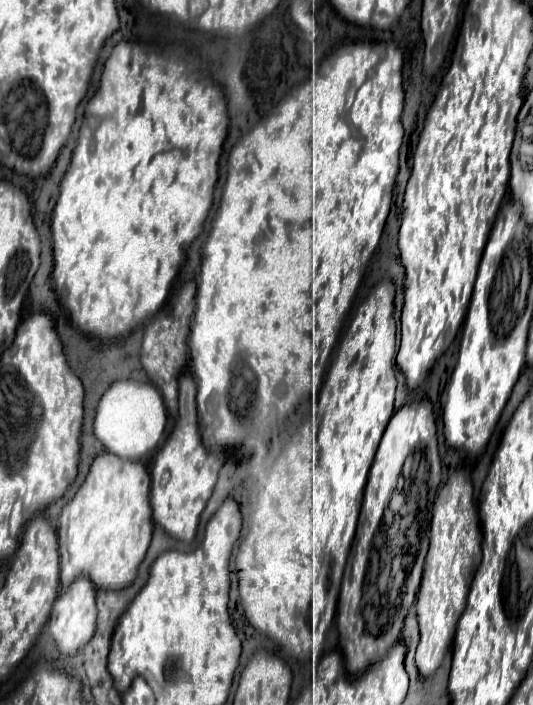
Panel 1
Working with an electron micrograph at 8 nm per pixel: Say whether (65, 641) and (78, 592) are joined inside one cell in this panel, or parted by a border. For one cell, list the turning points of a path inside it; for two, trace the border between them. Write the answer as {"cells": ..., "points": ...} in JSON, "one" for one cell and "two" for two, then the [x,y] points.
{"cells":"one","points":[[73,620]]}

